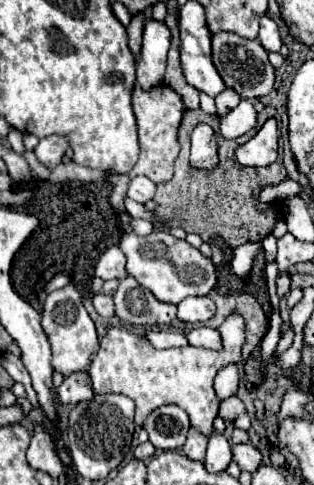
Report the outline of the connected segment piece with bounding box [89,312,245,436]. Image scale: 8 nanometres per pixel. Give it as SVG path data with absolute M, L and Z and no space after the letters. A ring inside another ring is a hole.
M233 312L227 318L241 318L241 324L233 324L233 322L221 324L221 340L223 340L221 350L207 350L195 346L157 350L139 334L121 328L109 328L105 338L101 340L99 352L93 356L93 362L89 366L93 390L97 394L115 392L115 394L129 396L137 406L135 424L139 426L155 408L163 404L177 404L189 414L191 426L195 430L199 430L205 436L211 436L213 420L219 410L219 398L215 396L213 390L213 378L223 366L239 362L241 348L245 342L243 316L239 312Z

